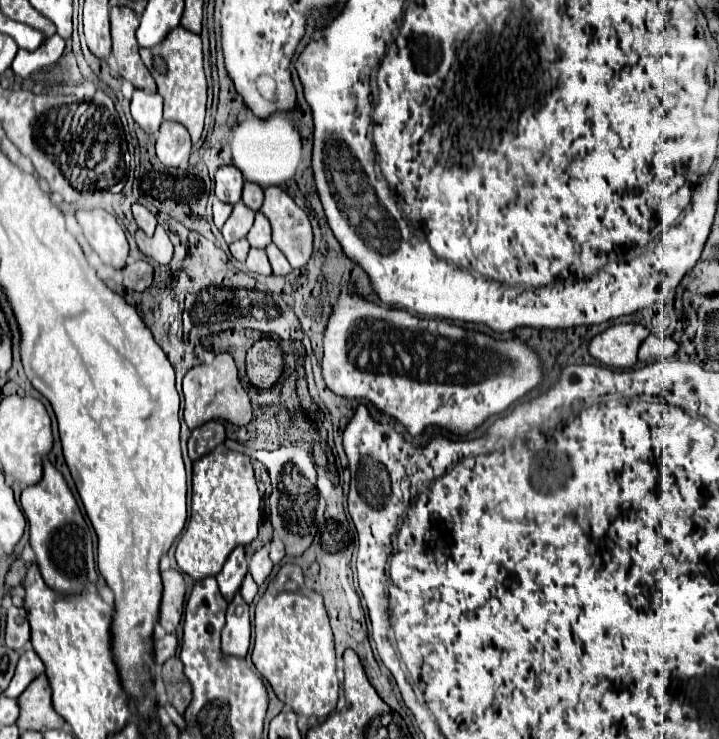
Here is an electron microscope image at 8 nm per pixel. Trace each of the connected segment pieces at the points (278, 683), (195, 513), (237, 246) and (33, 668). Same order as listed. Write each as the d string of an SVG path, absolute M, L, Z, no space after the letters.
M284 564L274 580L270 580L266 592L260 596L255 608L255 643L252 662L256 670L268 680L280 702L290 706L296 714L326 718L338 702L338 676L334 662L334 640L328 624L328 614L322 596L308 590L302 578L302 568L298 564Z
M218 444L212 452L198 458L194 462L194 472L192 472L192 512L190 512L190 520L188 520L188 524L180 536L178 548L176 548L178 566L194 580L202 580L206 576L216 576L222 570L222 564L226 562L228 554L236 546L240 546L240 544L246 546L256 538L258 524L262 518L260 506L262 506L262 497L258 494L258 484L256 484L254 470L252 470L248 456L244 456L240 452L232 452L224 444Z
M246 238L236 240L236 242L232 242L232 244L230 244L230 252L232 252L232 256L234 256L236 260L240 260L240 262L244 262L244 260L246 260L248 248L250 248L250 244L248 244L248 240L246 240Z
M28 648L20 654L20 660L18 660L18 668L16 668L16 674L8 686L8 690L4 692L4 696L8 698L18 698L26 688L28 684L38 678L40 674L44 674L44 662L38 658L38 654Z

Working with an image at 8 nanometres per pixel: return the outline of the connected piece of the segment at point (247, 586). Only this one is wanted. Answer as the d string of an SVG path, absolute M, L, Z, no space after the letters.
M250 574L244 578L242 588L240 588L240 594L242 594L242 598L244 598L248 604L250 604L250 602L254 600L254 596L258 594L258 586L256 586L256 582L252 580L252 576L250 576Z

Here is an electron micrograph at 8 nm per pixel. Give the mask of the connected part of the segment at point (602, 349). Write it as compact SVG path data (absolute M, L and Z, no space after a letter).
M642 324L610 326L590 342L590 354L606 366L632 368L638 362L640 344L650 336Z

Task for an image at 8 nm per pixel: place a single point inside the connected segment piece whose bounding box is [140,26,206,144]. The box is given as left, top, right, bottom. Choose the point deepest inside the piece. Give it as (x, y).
(176, 64)

